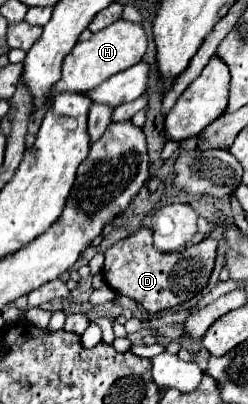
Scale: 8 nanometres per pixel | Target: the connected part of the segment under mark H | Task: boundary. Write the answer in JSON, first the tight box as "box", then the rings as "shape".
{"box":[50,20,148,98],"shape":[[[118,20],[106,26],[106,30],[92,34],[92,38],[86,42],[78,42],[72,48],[72,52],[64,58],[62,78],[58,84],[54,84],[50,98],[54,98],[56,92],[88,92],[96,88],[100,82],[108,80],[110,76],[138,64],[138,60],[142,60],[146,52],[146,42],[148,40],[146,40],[142,24],[132,24],[126,20]]]}

